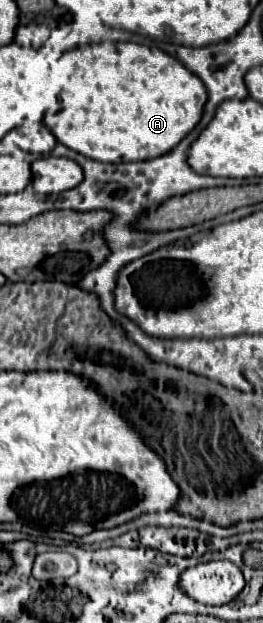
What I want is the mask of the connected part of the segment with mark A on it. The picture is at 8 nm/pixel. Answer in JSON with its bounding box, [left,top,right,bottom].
[45,43,207,161]

